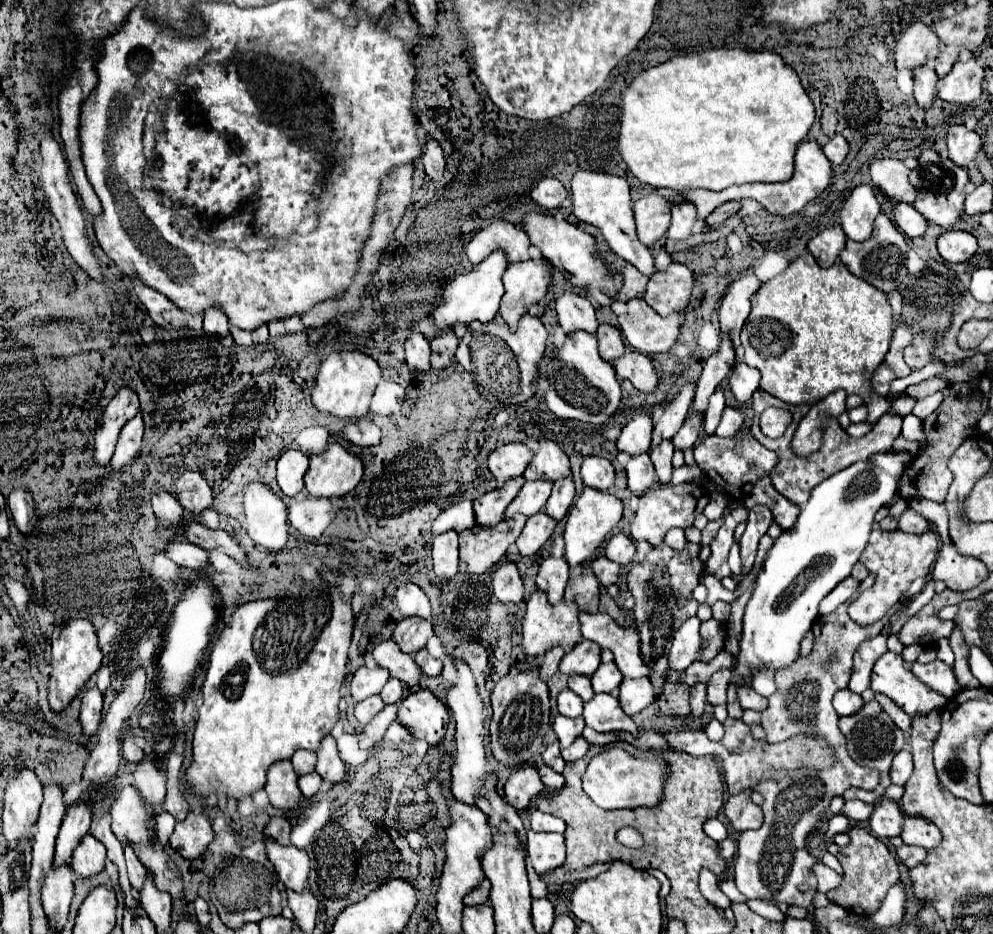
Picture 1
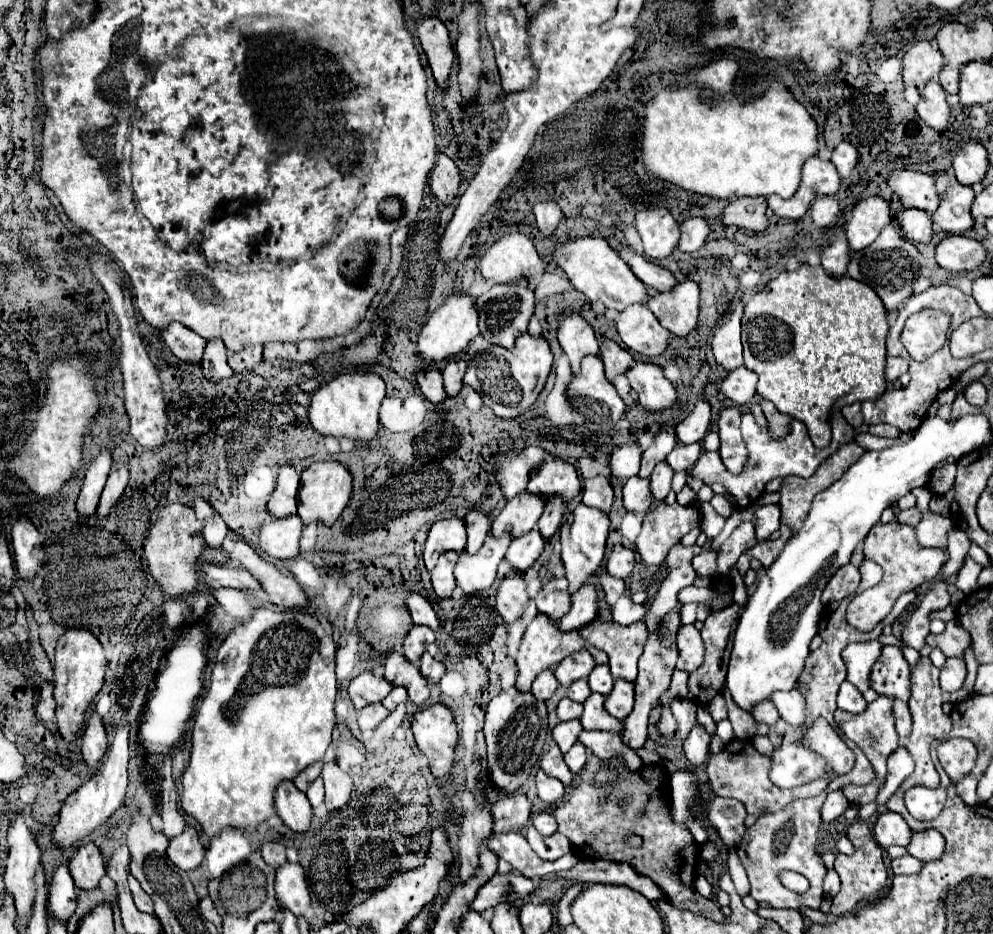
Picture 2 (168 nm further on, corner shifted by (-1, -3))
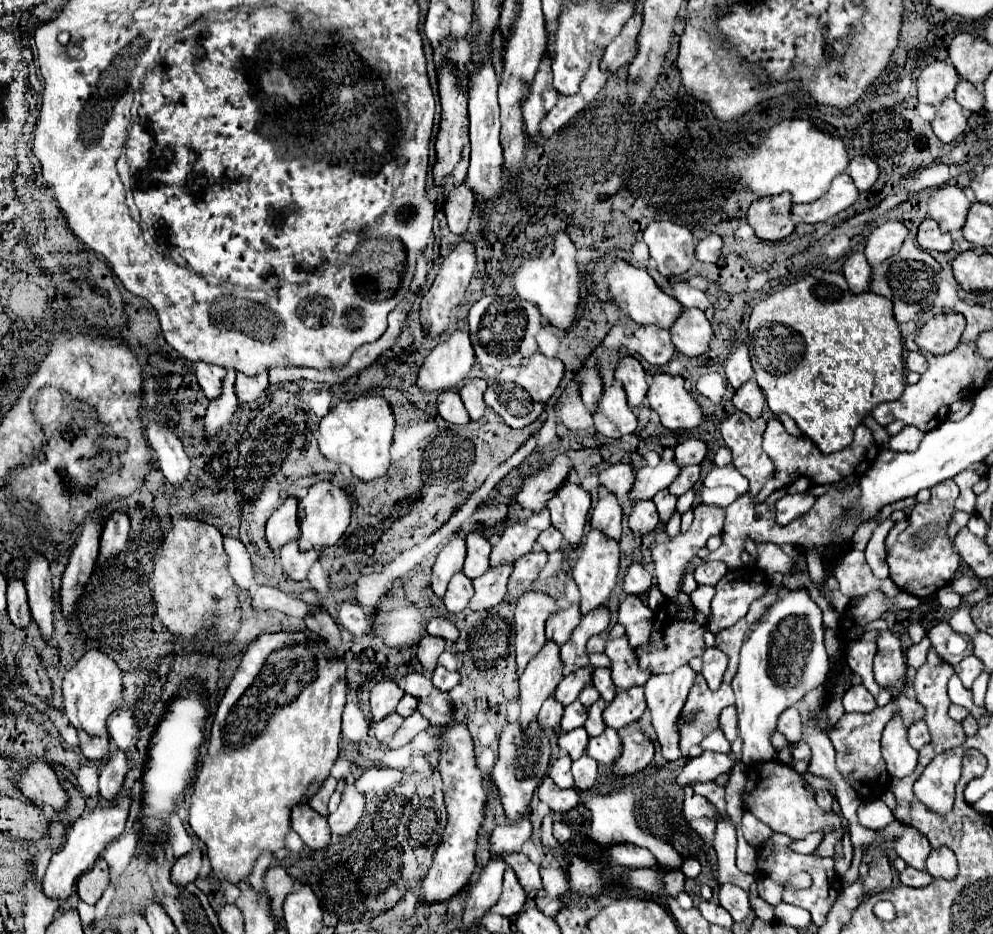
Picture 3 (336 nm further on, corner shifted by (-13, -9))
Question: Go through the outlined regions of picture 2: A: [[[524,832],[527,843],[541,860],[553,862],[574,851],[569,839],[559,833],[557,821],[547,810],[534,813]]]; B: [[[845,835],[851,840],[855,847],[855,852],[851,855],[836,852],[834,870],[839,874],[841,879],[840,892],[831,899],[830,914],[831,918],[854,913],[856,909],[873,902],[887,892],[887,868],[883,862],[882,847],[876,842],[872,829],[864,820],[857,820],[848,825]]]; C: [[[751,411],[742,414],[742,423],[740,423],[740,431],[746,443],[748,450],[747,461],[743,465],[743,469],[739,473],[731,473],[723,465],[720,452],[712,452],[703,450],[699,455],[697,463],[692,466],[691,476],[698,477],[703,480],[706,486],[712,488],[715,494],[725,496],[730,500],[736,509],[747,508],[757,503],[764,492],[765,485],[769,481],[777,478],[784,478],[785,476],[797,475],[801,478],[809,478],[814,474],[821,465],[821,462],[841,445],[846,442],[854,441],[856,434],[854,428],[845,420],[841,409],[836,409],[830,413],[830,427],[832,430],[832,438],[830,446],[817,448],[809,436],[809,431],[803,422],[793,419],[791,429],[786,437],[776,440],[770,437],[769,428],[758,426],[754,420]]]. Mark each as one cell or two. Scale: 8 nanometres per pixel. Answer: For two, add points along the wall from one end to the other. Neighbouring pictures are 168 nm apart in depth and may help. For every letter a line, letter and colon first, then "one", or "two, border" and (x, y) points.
A: two, border (530, 824), (544, 835), (557, 831)
B: one
C: one

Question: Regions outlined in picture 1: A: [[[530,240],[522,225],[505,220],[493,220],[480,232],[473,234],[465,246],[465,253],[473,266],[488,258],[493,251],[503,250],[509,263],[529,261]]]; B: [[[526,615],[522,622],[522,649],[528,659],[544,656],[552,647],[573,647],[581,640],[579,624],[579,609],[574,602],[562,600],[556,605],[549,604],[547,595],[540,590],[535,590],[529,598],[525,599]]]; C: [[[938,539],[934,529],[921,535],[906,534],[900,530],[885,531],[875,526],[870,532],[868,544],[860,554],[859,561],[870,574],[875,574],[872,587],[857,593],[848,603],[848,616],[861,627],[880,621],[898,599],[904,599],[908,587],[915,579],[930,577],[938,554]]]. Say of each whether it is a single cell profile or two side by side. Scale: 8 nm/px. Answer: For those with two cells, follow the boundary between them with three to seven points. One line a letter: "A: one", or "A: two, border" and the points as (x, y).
A: one
B: one
C: one

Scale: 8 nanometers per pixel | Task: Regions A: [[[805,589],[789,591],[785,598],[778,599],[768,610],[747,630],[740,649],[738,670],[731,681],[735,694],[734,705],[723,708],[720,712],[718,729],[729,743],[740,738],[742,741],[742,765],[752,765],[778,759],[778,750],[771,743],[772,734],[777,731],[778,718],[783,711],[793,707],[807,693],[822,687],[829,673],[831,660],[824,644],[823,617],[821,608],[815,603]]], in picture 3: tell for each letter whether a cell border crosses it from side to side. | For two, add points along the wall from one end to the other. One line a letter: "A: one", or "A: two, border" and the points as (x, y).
A: two, border (734, 705), (737, 721), (738, 736)

